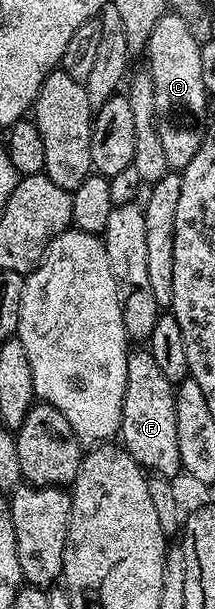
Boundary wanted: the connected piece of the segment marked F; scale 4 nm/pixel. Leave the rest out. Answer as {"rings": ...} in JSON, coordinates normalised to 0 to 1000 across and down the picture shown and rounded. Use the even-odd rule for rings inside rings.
{"rings":[[[688,571],[642,573],[656,575],[605,578],[591,589],[591,635],[572,649],[553,724],[660,770],[805,787],[819,777],[847,775],[833,708],[814,708],[814,632],[777,622],[777,616],[758,616],[758,609],[740,609]]]}

